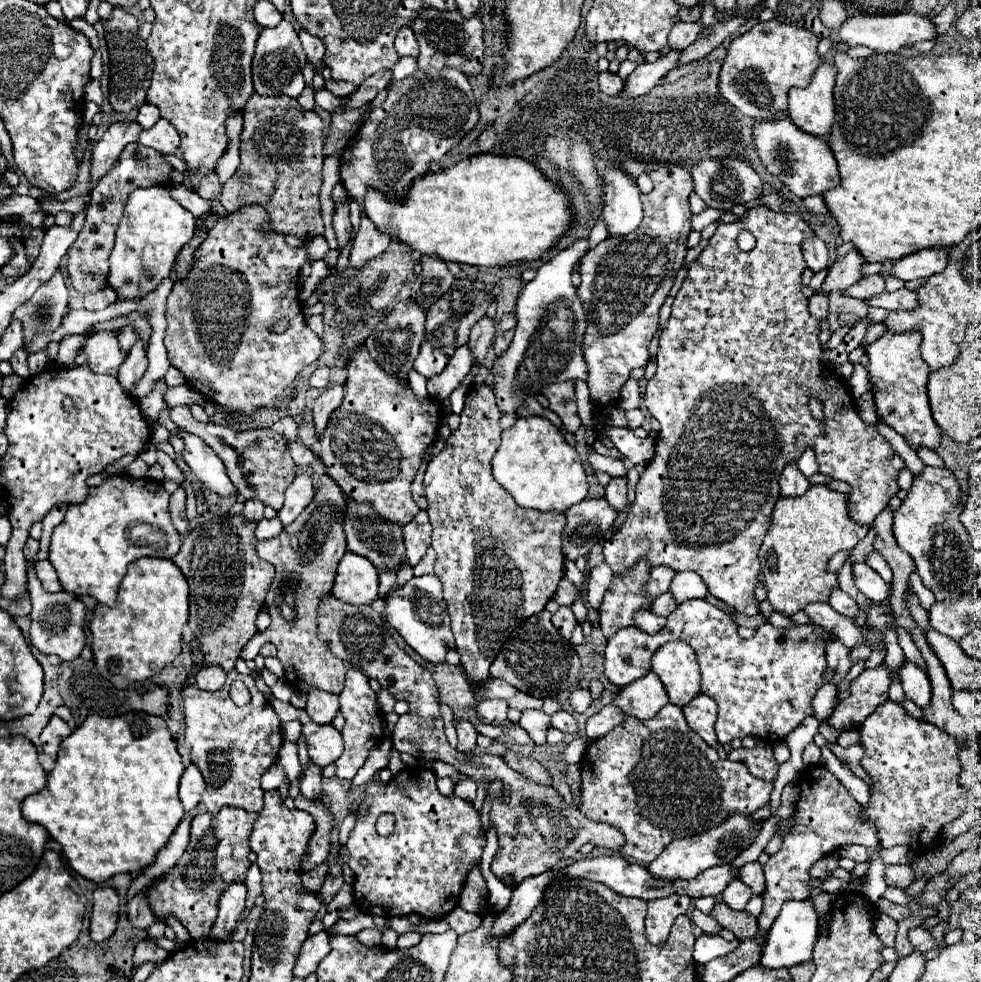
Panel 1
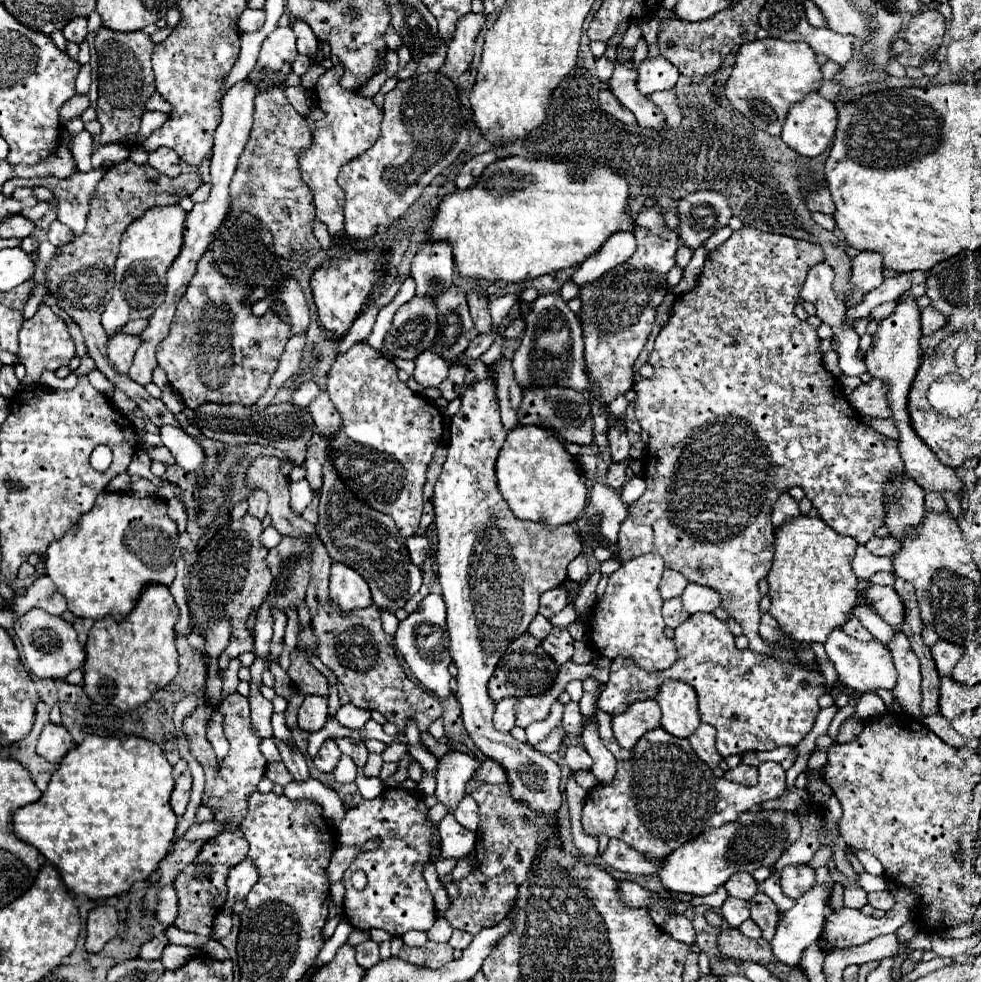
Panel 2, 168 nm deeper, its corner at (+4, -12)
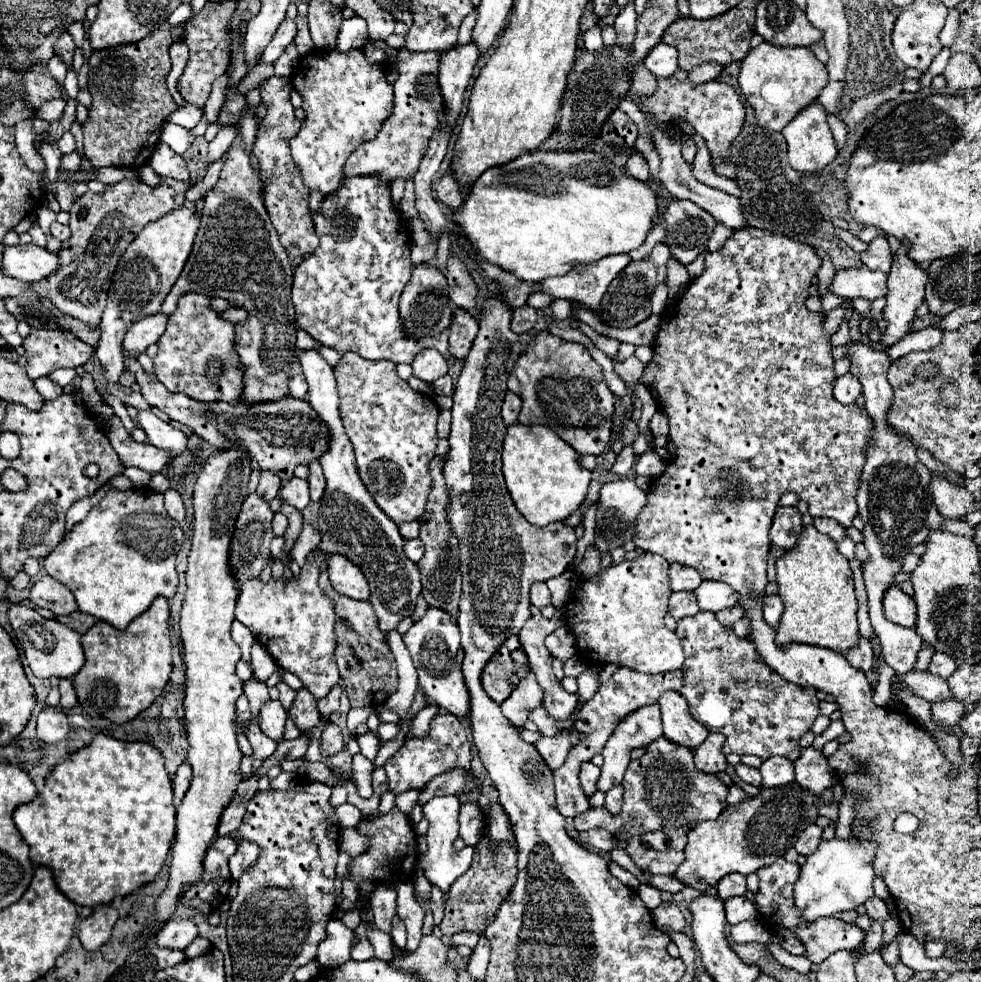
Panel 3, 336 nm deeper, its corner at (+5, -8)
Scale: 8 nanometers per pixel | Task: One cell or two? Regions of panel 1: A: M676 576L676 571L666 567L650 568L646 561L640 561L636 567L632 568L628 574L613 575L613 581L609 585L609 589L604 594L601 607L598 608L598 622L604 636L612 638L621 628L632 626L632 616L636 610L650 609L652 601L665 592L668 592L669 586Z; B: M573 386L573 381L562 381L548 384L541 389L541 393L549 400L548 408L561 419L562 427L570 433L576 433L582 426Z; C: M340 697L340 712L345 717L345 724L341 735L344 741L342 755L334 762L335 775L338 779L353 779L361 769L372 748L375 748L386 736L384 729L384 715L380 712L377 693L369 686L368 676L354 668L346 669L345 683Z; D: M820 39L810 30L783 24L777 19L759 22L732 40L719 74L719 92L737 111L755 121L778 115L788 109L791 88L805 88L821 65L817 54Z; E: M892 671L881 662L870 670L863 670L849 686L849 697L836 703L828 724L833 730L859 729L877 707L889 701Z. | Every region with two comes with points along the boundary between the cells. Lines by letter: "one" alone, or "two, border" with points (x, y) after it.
A: two, border (650, 568), (641, 588), (644, 595), (651, 601)
B: one
C: one
D: one
E: one

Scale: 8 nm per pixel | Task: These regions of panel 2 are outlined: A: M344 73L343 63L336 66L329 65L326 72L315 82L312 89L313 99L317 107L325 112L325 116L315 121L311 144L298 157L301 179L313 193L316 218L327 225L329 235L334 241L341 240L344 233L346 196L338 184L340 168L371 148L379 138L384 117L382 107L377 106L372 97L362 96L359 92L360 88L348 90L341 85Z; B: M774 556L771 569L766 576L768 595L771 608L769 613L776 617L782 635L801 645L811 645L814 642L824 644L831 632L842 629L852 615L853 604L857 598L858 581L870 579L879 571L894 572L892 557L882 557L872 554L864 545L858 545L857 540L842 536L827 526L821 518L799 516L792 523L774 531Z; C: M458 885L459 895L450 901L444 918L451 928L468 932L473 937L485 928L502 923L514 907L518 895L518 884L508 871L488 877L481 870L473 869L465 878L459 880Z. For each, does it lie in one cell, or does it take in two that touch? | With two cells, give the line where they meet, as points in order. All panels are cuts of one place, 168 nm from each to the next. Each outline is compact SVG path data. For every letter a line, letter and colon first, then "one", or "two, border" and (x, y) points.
A: one
B: two, border (858, 545), (854, 549), (854, 556), (851, 562), (852, 570), (858, 580)
C: one

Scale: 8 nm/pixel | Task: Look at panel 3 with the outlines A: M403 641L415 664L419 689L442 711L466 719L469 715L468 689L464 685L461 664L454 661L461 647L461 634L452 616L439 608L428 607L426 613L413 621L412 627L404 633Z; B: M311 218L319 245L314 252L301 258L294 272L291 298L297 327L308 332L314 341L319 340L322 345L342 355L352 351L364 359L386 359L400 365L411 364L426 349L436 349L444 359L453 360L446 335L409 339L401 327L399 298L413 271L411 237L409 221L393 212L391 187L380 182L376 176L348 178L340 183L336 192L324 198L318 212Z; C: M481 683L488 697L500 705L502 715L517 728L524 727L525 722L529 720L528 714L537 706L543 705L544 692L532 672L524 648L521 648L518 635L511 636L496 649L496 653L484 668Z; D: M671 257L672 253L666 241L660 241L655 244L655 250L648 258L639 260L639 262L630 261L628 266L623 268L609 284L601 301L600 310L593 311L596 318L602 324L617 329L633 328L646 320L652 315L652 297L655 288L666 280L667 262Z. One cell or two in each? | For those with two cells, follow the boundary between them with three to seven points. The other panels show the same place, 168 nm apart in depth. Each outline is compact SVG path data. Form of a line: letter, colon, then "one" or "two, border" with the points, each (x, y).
A: one
B: one
C: two, border (531, 671), (529, 670), (519, 680), (500, 704)
D: one

